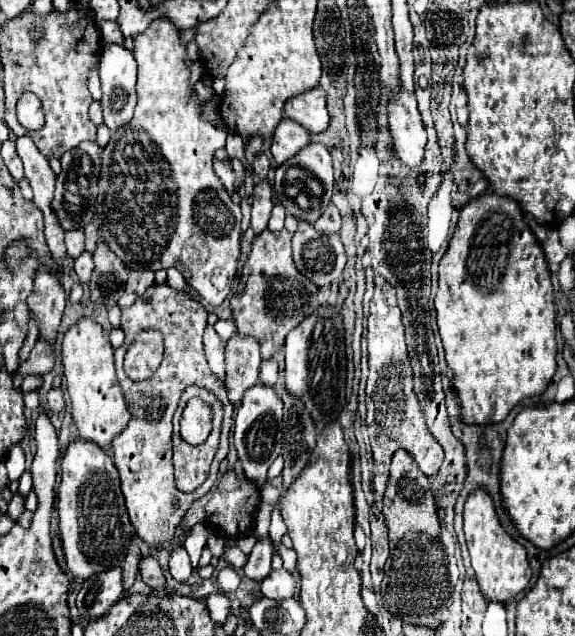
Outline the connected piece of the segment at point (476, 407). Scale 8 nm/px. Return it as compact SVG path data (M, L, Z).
M485 193L471 199L459 213L449 247L439 263L439 287L435 295L437 325L445 359L453 371L453 389L461 405L461 421L467 425L491 425L503 421L525 397L541 395L557 371L555 353L555 305L551 273L541 245L533 239L519 203L511 197Z

